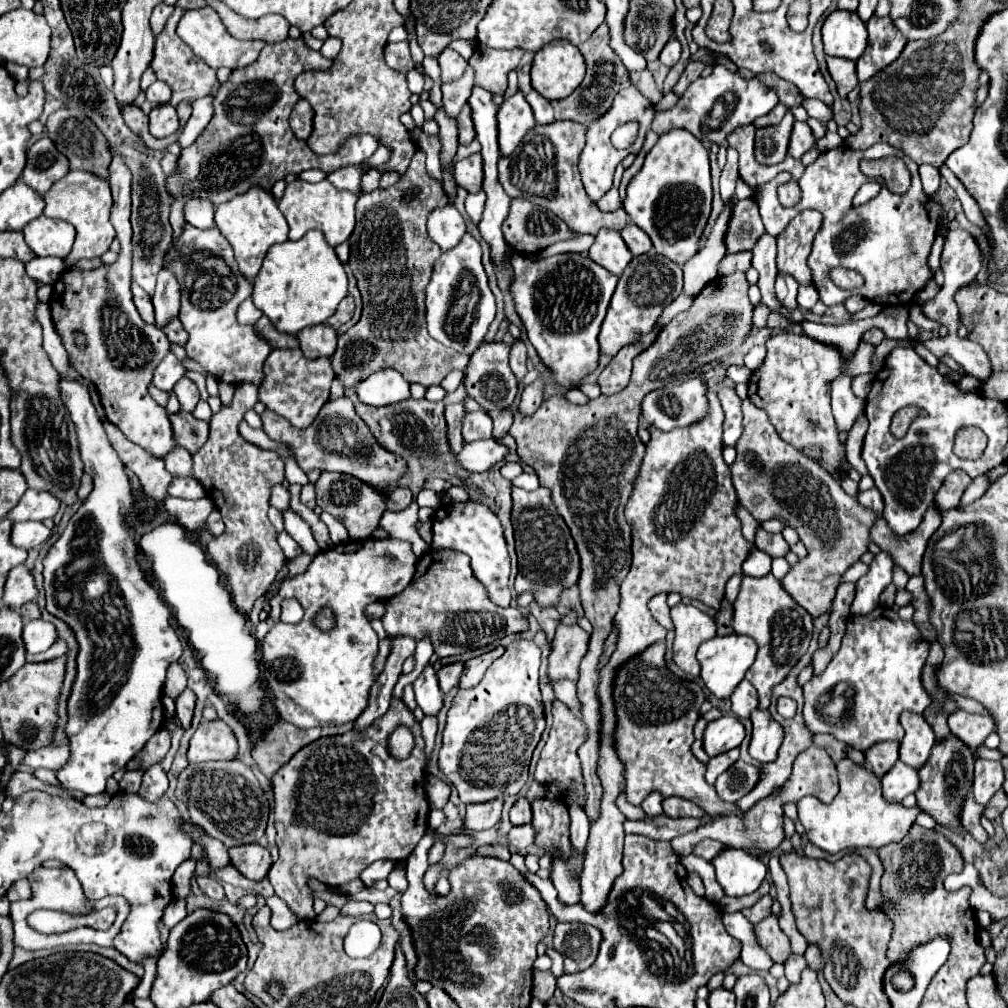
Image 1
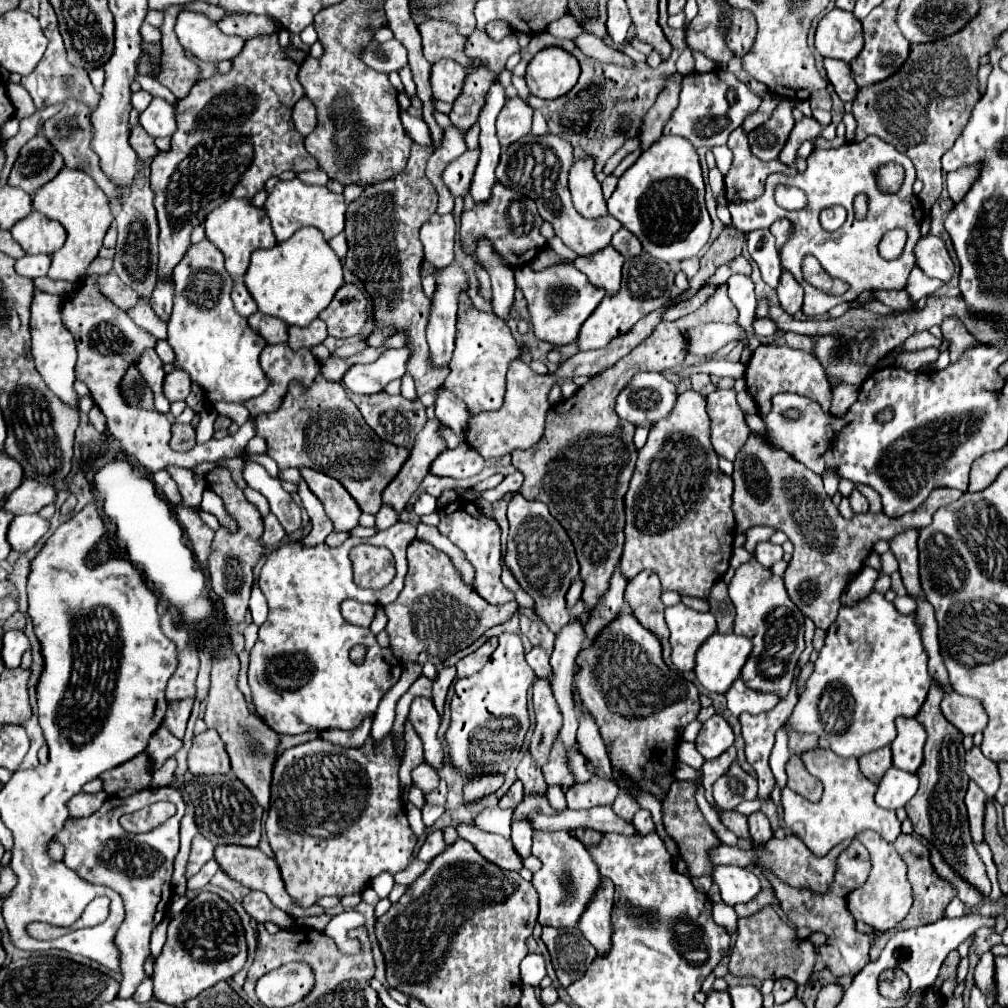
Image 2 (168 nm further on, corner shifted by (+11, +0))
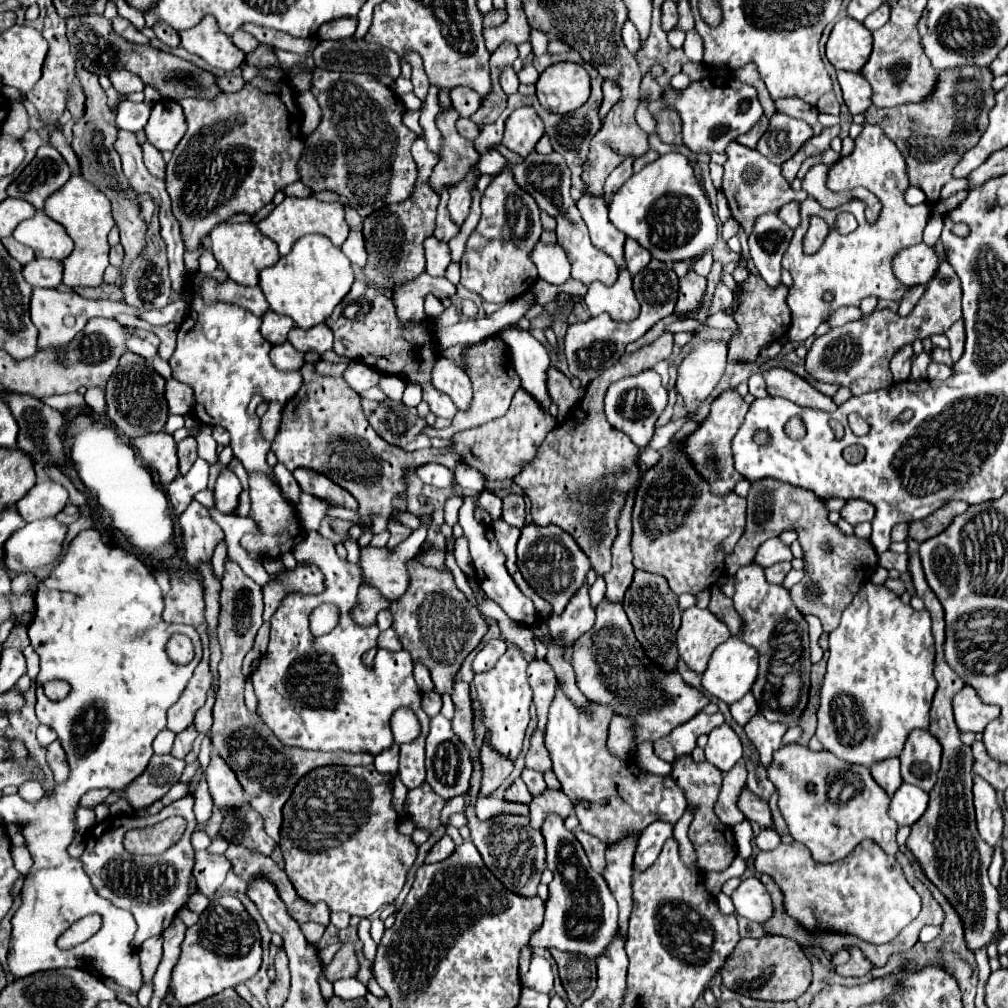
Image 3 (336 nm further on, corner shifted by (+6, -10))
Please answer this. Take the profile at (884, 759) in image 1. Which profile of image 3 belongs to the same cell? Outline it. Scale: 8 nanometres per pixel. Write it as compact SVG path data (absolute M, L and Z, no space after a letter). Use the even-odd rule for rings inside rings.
M888 758L884 762L874 762L870 766L870 774L872 778L878 782L878 786L888 794L892 796L898 786L902 784L902 778L900 778L900 762L898 758Z

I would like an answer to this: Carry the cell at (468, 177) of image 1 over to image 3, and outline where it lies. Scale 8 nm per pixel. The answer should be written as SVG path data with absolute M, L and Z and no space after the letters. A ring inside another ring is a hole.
M476 164L470 166L468 174L464 176L462 182L458 182L456 186L450 186L448 188L448 194L450 194L450 202L448 202L448 210L450 210L450 216L452 220L462 226L462 222L466 220L468 212L470 212L470 204L472 204L472 190L476 188L476 182L478 182L480 174L476 174Z

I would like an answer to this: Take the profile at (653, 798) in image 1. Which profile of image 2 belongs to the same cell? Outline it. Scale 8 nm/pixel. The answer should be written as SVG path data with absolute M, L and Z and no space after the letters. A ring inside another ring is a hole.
M639 810L633 818L633 824L635 824L635 830L639 832L639 836L647 836L649 832L655 830L655 824L651 820L651 812L647 812L647 810Z

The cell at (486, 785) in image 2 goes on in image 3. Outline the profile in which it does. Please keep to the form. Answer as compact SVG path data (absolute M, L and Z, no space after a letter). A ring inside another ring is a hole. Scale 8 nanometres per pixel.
M484 740L482 752L480 752L480 764L482 764L482 786L480 786L480 796L490 796L500 784L510 776L512 772L512 762L494 752L488 742Z

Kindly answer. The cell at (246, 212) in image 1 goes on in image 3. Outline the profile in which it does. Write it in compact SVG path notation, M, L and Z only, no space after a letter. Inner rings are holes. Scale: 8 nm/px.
M218 224L210 234L210 250L230 280L242 286L256 286L262 268L274 266L280 258L276 244L264 236L256 224Z

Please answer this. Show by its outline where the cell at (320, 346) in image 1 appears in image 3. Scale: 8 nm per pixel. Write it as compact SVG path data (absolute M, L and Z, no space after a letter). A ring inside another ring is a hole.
M318 324L308 330L292 328L288 334L288 342L300 352L324 354L326 350L332 350L332 330L326 324Z

